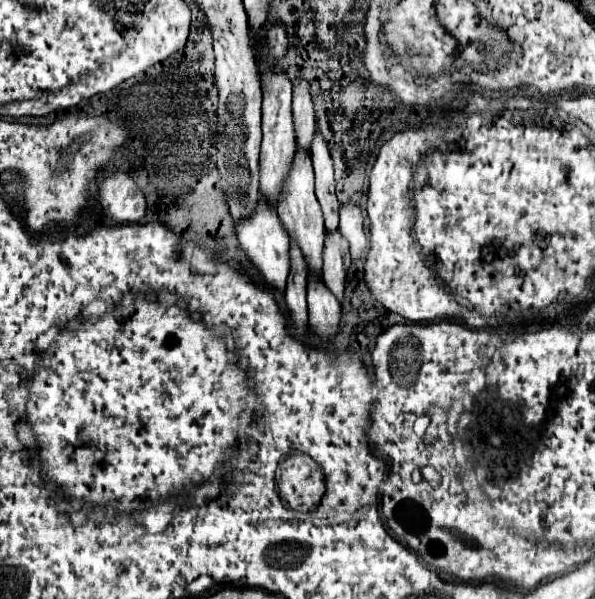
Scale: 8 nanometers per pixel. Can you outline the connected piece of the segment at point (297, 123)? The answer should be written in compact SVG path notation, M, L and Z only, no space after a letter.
M306 79L294 81L294 127L296 127L296 143L304 149L310 149L314 137L314 103L310 95L310 83Z

